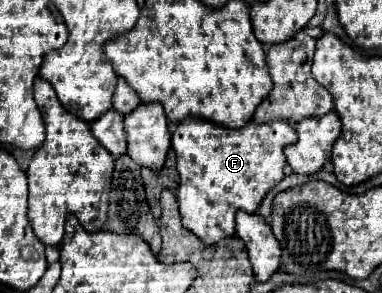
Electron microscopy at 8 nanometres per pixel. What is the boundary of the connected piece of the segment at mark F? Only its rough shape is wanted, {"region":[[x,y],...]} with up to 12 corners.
{"region":[[196,116],[172,148],[184,228],[232,236],[284,178],[288,120]]}

